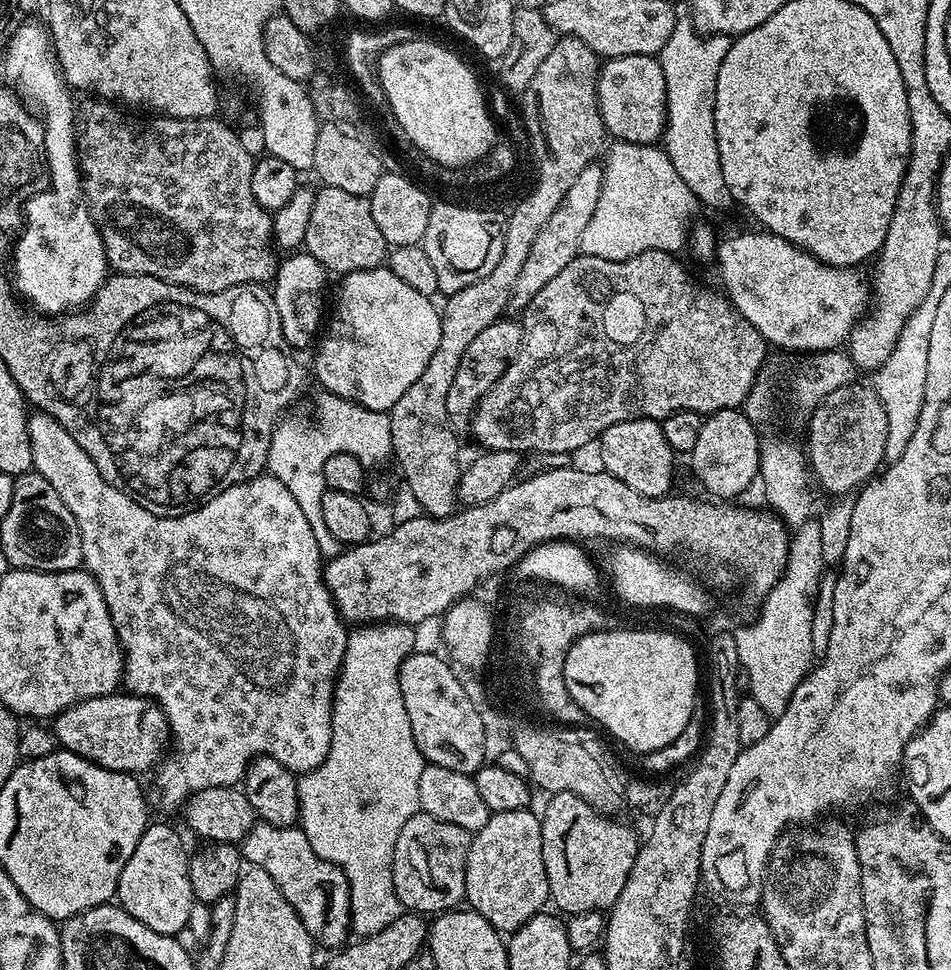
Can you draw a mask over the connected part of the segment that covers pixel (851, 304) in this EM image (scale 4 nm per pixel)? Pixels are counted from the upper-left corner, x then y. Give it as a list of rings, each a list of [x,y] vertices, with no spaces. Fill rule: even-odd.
[[[767,230],[756,231],[760,232],[744,232],[729,240],[721,239],[716,245],[714,264],[720,267],[720,280],[725,288],[723,291],[732,305],[769,345],[793,348],[798,354],[839,349],[849,339],[853,326],[869,307],[869,281],[865,277],[863,280],[856,268],[835,268],[823,264],[781,236],[773,236]]]

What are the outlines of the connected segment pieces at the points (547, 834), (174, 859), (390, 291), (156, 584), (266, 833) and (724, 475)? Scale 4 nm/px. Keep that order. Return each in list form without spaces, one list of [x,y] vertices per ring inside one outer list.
[[[558,792],[551,800],[552,804],[542,811],[540,822],[542,862],[546,866],[551,903],[556,903],[564,914],[611,909],[630,878],[641,841],[626,825],[619,824],[619,819],[596,812],[574,794]]]
[[[149,823],[147,830],[138,838],[138,846],[134,846],[134,854],[122,866],[122,874],[118,878],[115,899],[119,907],[126,910],[142,926],[150,926],[158,934],[179,937],[180,931],[188,924],[188,919],[192,916],[192,891],[190,890],[190,874],[188,873],[188,861],[190,859],[189,849],[184,849],[184,840],[168,824]]]
[[[386,266],[358,270],[347,273],[340,284],[340,293],[336,296],[336,309],[332,312],[332,321],[327,321],[328,337],[320,344],[320,353],[316,356],[316,376],[320,379],[320,388],[332,392],[344,400],[352,400],[375,412],[388,412],[406,394],[406,390],[426,370],[430,354],[438,347],[440,337],[440,312],[432,305],[429,297],[418,294],[418,290],[406,286]]]
[[[33,411],[28,418],[28,433],[32,447],[32,468],[42,478],[46,478],[46,482],[50,482],[54,490],[58,490],[58,498],[66,502],[66,510],[70,510],[70,514],[74,514],[74,522],[78,522],[78,530],[82,534],[83,567],[98,582],[116,627],[116,637],[120,639],[120,647],[124,649],[123,687],[131,695],[153,701],[168,717],[170,751],[154,769],[156,800],[160,803],[161,810],[172,812],[175,808],[183,809],[195,792],[207,788],[231,788],[239,785],[247,774],[248,767],[258,756],[274,758],[297,774],[314,771],[326,758],[332,745],[332,703],[336,698],[336,679],[340,677],[340,668],[344,664],[350,632],[324,581],[325,561],[314,538],[314,530],[310,530],[310,522],[306,522],[306,514],[302,514],[294,494],[290,494],[290,490],[286,490],[286,486],[282,486],[278,478],[261,474],[253,480],[230,486],[230,490],[210,498],[210,502],[206,502],[201,508],[195,508],[193,512],[181,516],[155,516],[150,514],[150,510],[138,506],[138,502],[122,494],[122,490],[106,482],[98,466],[94,466],[90,454],[86,454],[86,450],[82,450],[82,446],[78,446],[72,435],[50,414]]]
[[[256,823],[242,841],[242,856],[249,865],[264,868],[266,874],[278,882],[278,890],[282,890],[286,902],[294,906],[298,918],[302,918],[302,926],[306,926],[317,945],[325,944],[328,950],[336,950],[349,943],[352,907],[346,874],[337,864],[314,854],[314,846],[310,846],[299,826],[279,828]]]
[[[740,408],[718,410],[703,417],[704,425],[698,433],[698,442],[690,454],[692,468],[701,484],[716,498],[736,498],[760,475],[762,439],[757,425],[747,419]]]

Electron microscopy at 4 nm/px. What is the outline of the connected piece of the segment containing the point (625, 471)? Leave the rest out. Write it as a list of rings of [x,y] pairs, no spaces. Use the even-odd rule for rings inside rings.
[[[627,420],[610,426],[598,437],[603,471],[609,472],[618,482],[626,482],[630,490],[638,490],[643,496],[659,498],[673,491],[672,475],[676,472],[676,460],[666,434],[662,434],[659,420]]]

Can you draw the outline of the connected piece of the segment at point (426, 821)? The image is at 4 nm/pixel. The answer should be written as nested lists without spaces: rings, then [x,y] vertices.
[[[419,811],[402,826],[392,851],[394,890],[401,905],[412,914],[439,914],[455,909],[464,900],[466,858],[472,836],[454,822],[442,822]]]

